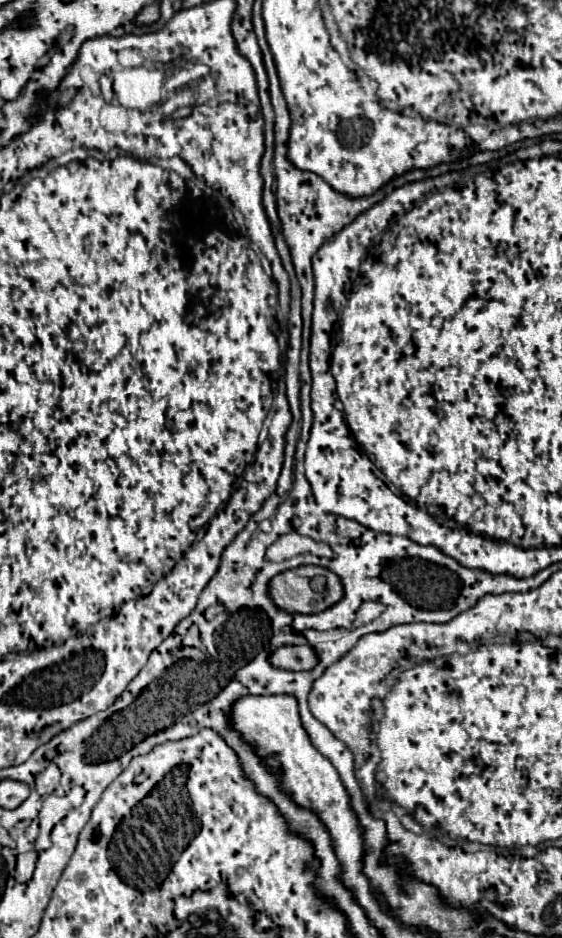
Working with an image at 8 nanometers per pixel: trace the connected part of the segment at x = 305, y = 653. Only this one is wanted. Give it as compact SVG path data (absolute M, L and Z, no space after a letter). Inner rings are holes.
M286 645L270 655L270 665L290 671L308 671L316 665L316 653L310 645Z

